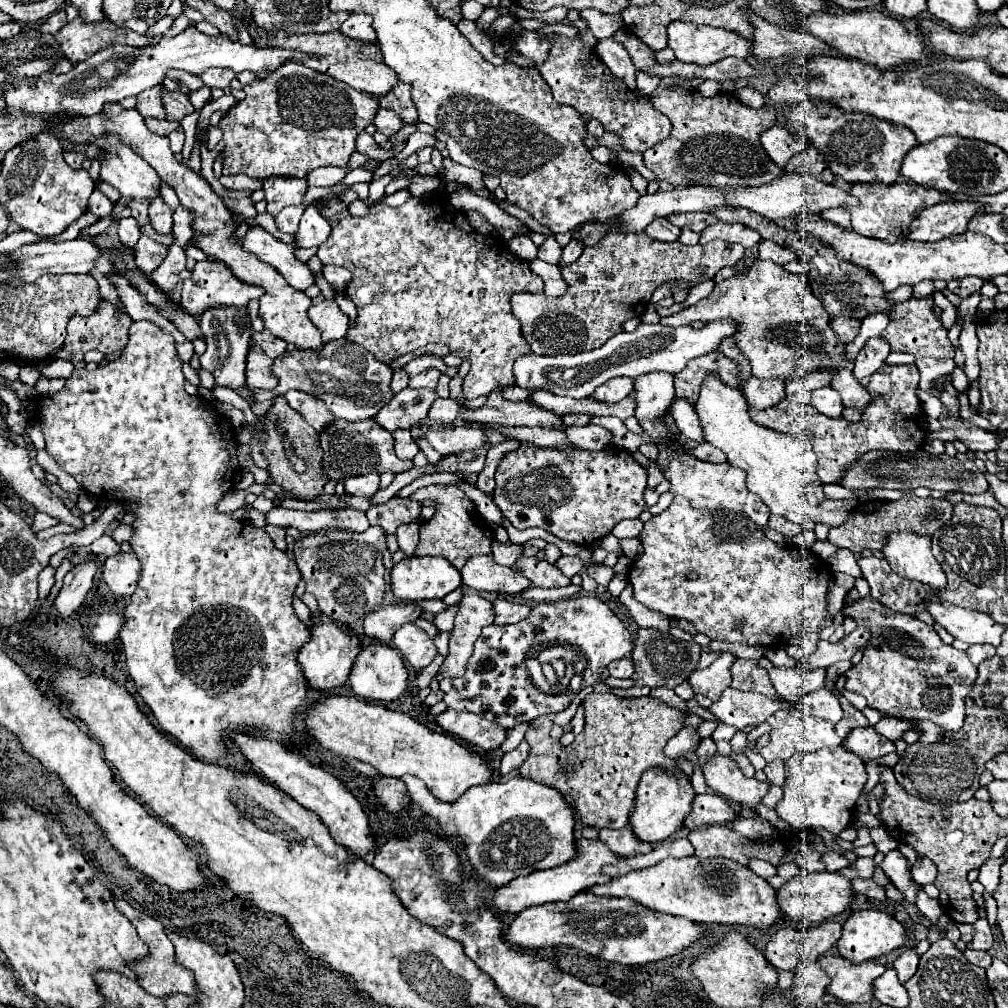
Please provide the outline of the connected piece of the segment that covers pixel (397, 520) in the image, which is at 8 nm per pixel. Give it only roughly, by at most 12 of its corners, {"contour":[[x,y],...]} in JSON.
{"contour":[[410,498],[370,506],[372,526],[394,534],[400,524],[420,516],[420,502]]}

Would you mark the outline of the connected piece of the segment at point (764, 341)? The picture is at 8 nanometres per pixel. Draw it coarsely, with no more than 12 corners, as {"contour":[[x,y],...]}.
{"contour":[[756,260],[662,324],[736,322],[756,378],[830,370],[864,408],[846,344],[802,276]]}

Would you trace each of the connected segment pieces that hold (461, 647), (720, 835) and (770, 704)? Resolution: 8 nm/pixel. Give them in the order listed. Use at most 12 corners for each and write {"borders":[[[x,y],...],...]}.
{"borders":[[[478,594],[456,608],[440,678],[464,674],[482,628],[494,620]],[[706,826],[692,830],[688,840],[700,858],[732,858],[748,864],[734,850],[748,842],[732,828]],[[726,688],[712,714],[734,728],[758,726],[790,702]]]}

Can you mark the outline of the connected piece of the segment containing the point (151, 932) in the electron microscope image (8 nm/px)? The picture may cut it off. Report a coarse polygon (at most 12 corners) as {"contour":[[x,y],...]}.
{"contour":[[124,900],[116,908],[150,948],[136,962],[148,994],[198,996],[194,974],[174,958],[156,918]]}

